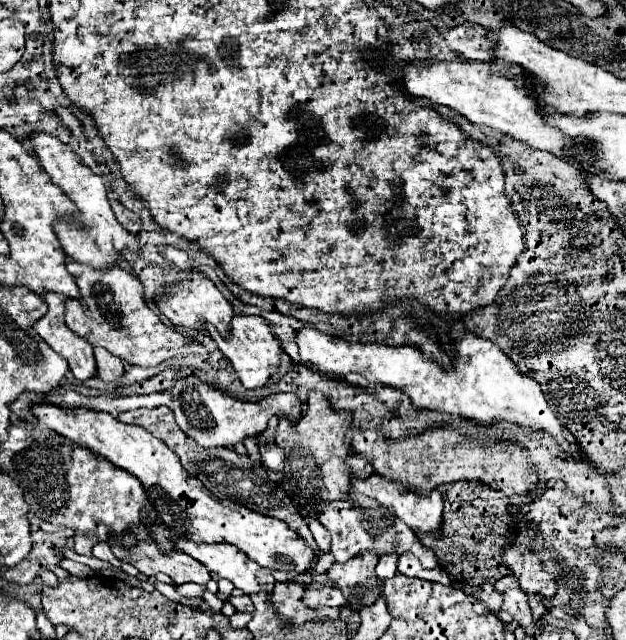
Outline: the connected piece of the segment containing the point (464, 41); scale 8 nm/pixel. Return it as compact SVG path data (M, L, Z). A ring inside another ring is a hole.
M461 23L451 29L439 29L439 35L455 53L461 53L465 59L485 61L495 57L491 45L485 41L485 29L477 23Z

